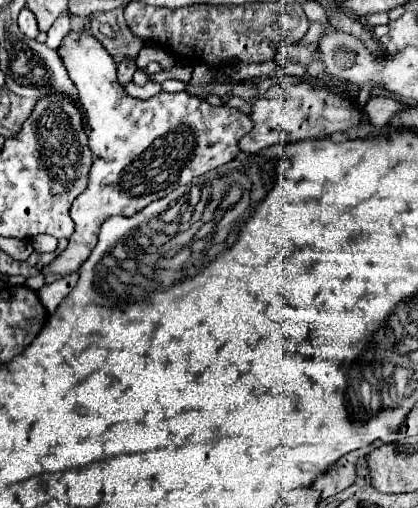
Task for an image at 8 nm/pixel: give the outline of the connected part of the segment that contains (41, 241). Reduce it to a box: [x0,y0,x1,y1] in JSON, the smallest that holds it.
[33,235,57,253]

